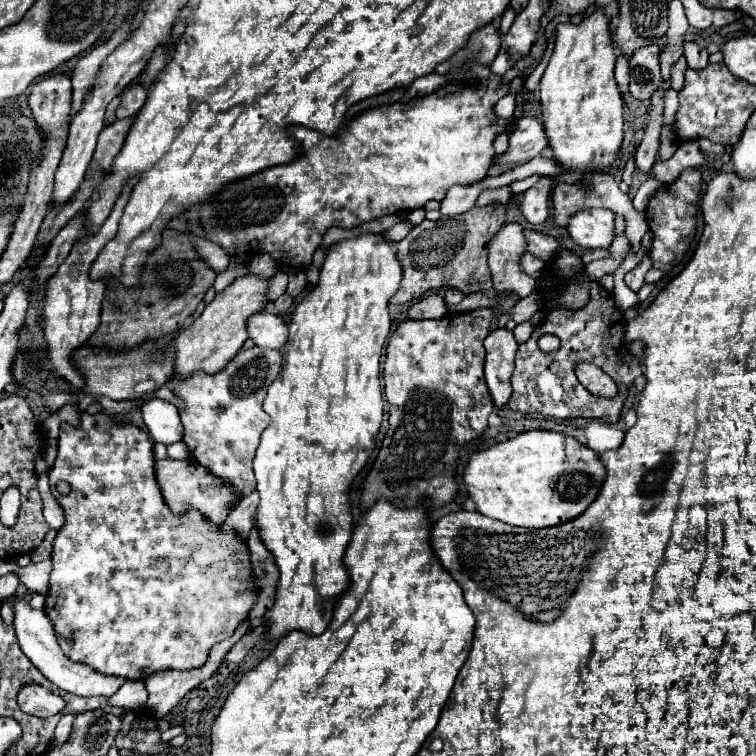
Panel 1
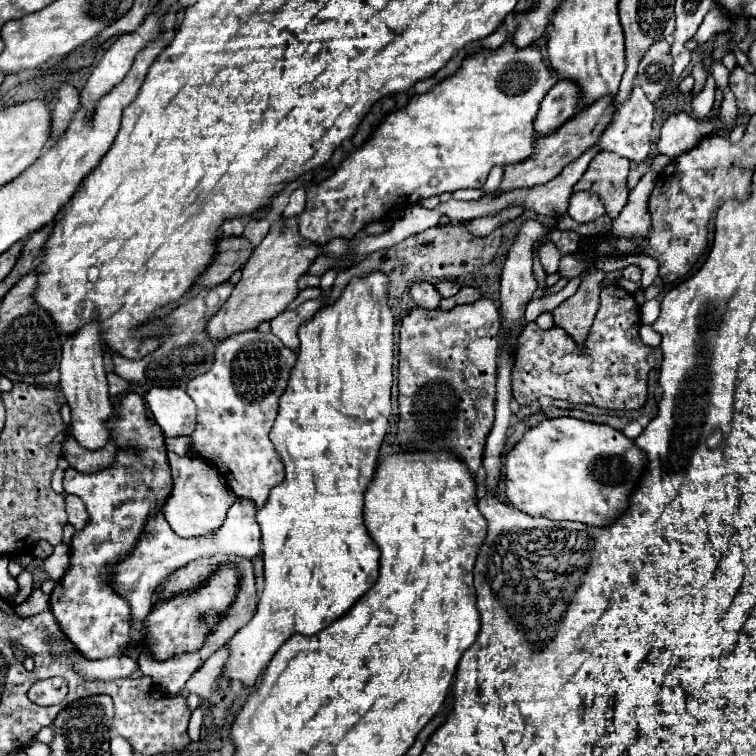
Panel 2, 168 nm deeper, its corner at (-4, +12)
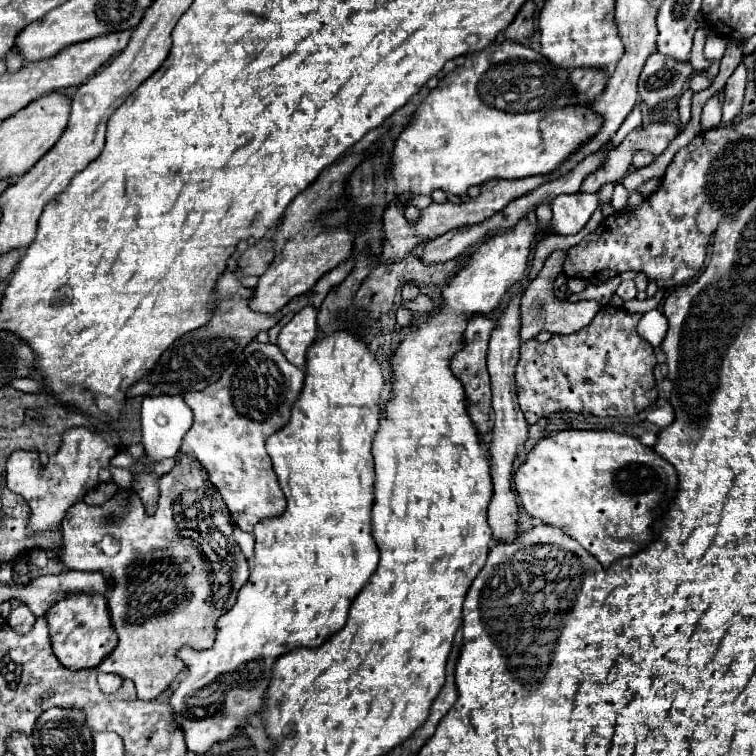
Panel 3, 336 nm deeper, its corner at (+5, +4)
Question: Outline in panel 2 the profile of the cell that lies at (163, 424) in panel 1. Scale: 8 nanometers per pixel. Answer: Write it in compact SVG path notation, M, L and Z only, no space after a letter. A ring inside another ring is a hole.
M150 388L146 402L166 438L190 436L194 432L196 404L182 388Z

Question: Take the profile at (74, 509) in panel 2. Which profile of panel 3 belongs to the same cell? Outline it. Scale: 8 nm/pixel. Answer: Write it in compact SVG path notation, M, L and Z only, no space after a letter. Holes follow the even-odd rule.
M177 456L177 464L171 472L159 476L159 506L154 515L145 512L139 496L132 491L118 492L103 506L89 506L85 502L75 502L63 518L63 546L57 554L57 562L65 570L89 570L103 572L107 578L115 582L115 590L107 594L107 606L111 612L113 628L119 634L119 644L115 650L97 666L99 672L115 672L127 680L133 680L137 686L137 694L143 702L155 700L161 692L165 692L171 682L187 670L183 660L177 658L179 648L191 646L195 650L211 648L215 642L217 620L235 604L237 592L249 580L249 566L237 548L231 532L235 528L223 498L209 482L205 468L195 460L195 456ZM111 536L119 550L115 554L105 554L101 542ZM157 552L171 552L169 564L157 560ZM227 562L227 584L221 584L221 568Z

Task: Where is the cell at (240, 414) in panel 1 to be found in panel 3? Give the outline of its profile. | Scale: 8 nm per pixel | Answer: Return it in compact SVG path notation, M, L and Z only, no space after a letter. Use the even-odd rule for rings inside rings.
M253 340L215 384L183 396L195 414L195 422L185 434L179 452L193 454L203 464L235 524L245 532L251 532L263 518L279 516L285 508L285 496L279 488L271 458L265 452L265 440L287 424L291 404L303 388L303 376L305 372L287 362L275 344Z

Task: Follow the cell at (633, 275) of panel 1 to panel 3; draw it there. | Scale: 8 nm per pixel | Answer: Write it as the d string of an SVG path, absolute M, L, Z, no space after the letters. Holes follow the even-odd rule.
M623 280L617 288L617 296L621 296L623 300L633 300L635 294L637 294L637 288L635 288L633 280Z

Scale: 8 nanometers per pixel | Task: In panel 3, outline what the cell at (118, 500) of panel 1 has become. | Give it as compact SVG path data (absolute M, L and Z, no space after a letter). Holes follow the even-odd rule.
M75 594L71 598L65 598L53 604L47 610L45 618L49 622L53 652L59 662L71 670L97 668L99 662L117 646L117 634L113 632L115 628L111 624L107 600L100 594Z

